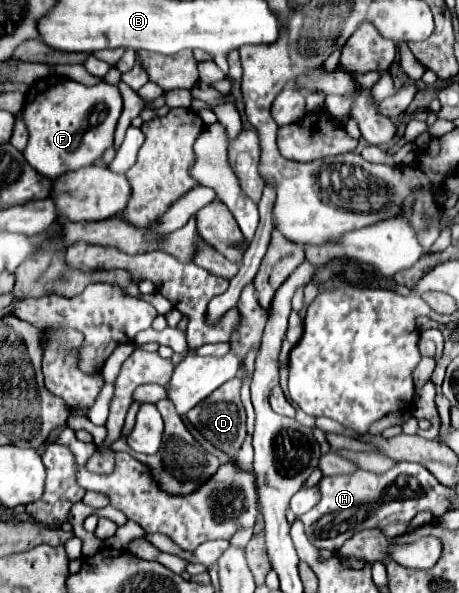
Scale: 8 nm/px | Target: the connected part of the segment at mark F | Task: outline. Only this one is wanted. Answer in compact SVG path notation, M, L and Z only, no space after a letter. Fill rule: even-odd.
M56 77L49 87L45 80L40 80L29 90L26 105L20 111L20 119L24 119L30 133L30 145L24 149L24 157L40 175L48 179L88 167L112 147L120 113L122 97L116 85L98 83L86 87L72 79ZM41 91L44 93L36 95Z

